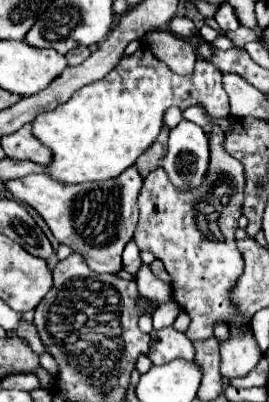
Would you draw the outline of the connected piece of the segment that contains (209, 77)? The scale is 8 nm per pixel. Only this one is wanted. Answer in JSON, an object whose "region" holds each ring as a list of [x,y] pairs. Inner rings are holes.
{"region":[[[141,45],[131,57],[123,55],[119,65],[103,79],[77,89],[67,103],[57,105],[53,111],[45,111],[37,115],[37,119],[33,121],[33,135],[53,151],[53,163],[47,167],[53,179],[63,183],[105,181],[121,175],[127,167],[131,167],[137,161],[137,157],[157,139],[161,131],[163,115],[169,107],[179,107],[181,111],[185,111],[191,105],[205,107],[205,111],[211,117],[229,115],[229,99],[221,85],[221,71],[217,71],[205,59],[197,59],[195,73],[181,77],[169,71],[169,67],[149,51],[149,47]]]}

